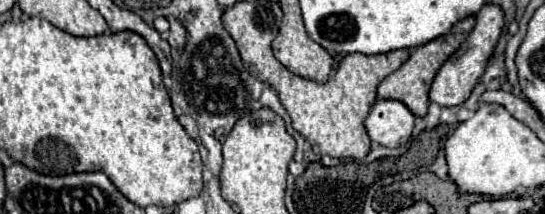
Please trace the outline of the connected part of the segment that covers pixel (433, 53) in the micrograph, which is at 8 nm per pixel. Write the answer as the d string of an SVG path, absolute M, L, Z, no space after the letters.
M463 19L461 23L457 23L445 37L437 37L433 41L429 41L427 45L421 45L417 47L411 57L395 71L391 73L389 77L385 77L381 83L379 83L379 89L377 89L377 95L381 99L395 99L395 101L401 101L409 107L409 111L415 115L415 117L425 117L427 115L427 107L429 107L429 87L431 87L431 81L433 77L437 75L439 67L447 61L447 57L451 53L455 53L459 49L459 45L467 39L469 31L473 27L473 19Z

